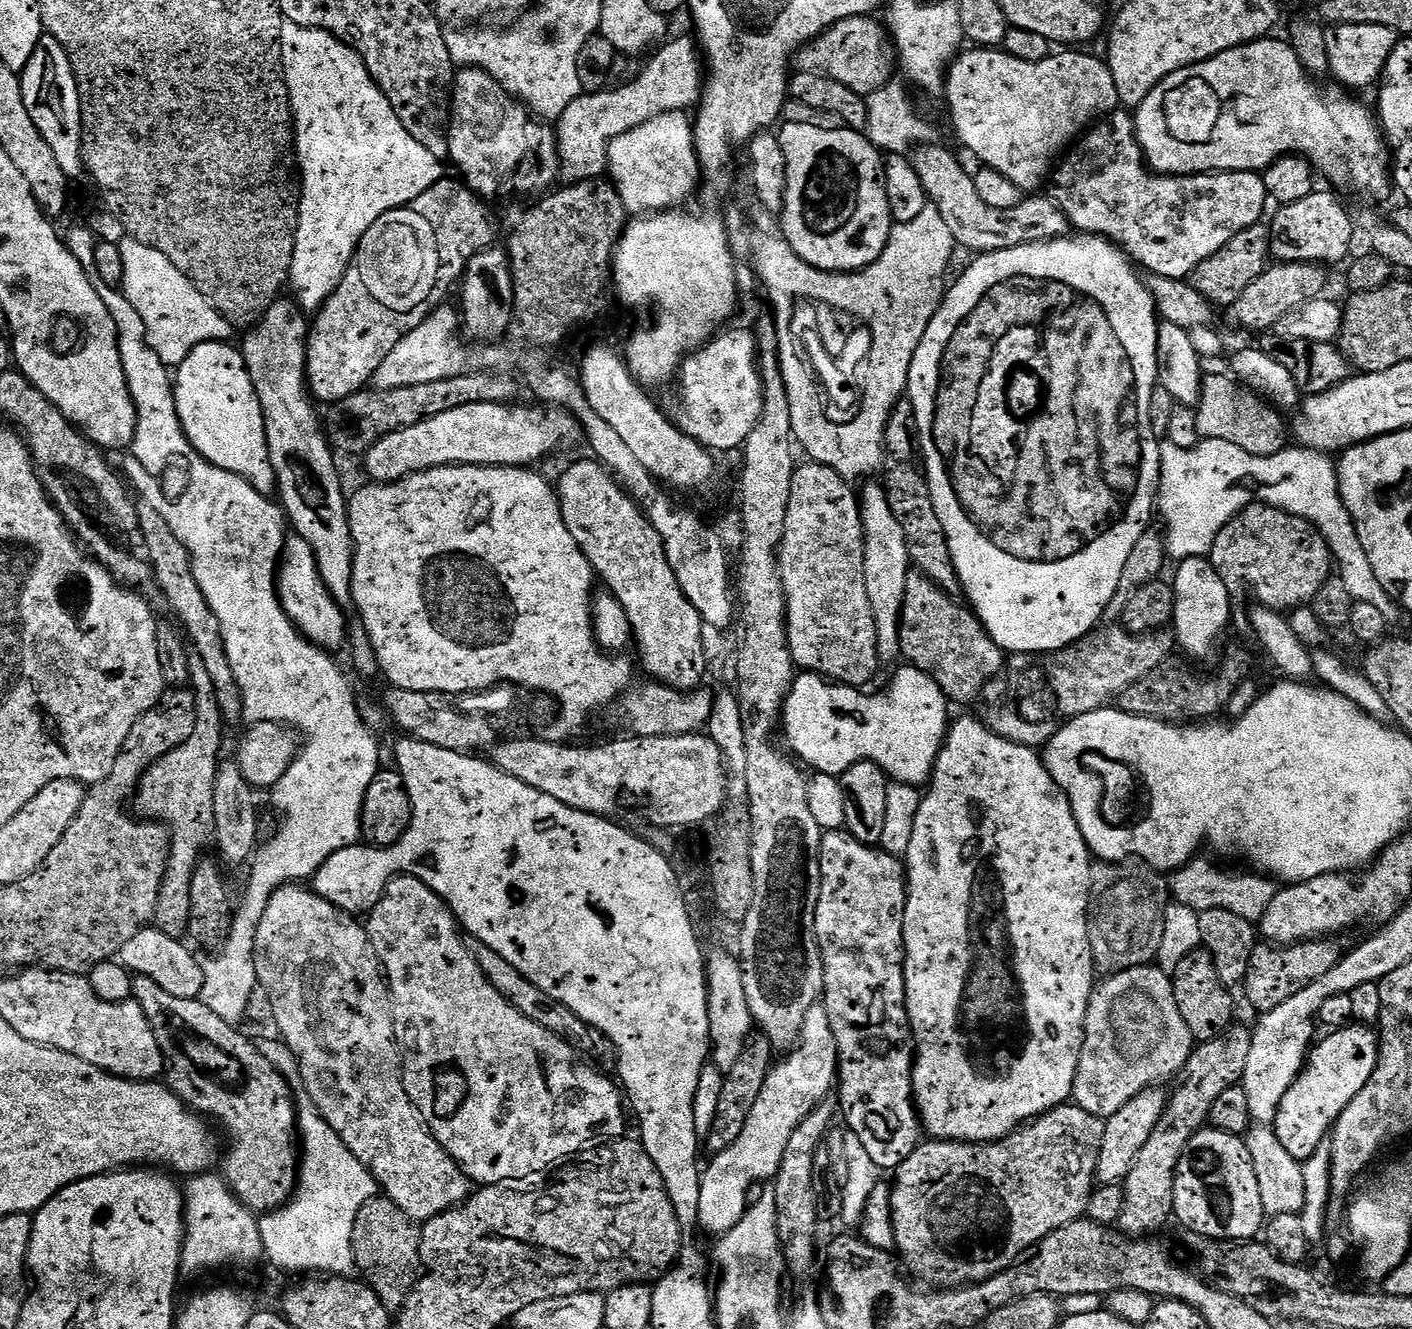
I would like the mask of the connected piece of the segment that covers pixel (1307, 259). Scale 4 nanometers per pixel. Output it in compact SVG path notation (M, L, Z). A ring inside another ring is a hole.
M1317 190L1310 198L1302 198L1302 202L1285 204L1279 209L1273 220L1270 220L1272 238L1271 255L1277 261L1290 264L1317 263L1321 266L1332 266L1348 252L1352 244L1352 228L1354 232L1354 216L1340 205L1337 193Z

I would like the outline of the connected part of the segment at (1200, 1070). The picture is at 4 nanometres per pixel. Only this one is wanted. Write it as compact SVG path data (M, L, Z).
M1233 1026L1218 1038L1205 1040L1193 1047L1192 1055L1189 1056L1187 1064L1182 1069L1182 1075L1179 1077L1180 1085L1174 1090L1171 1089L1168 1105L1164 1108L1158 1126L1154 1126L1154 1134L1150 1134L1150 1138L1146 1138L1146 1144L1142 1146L1142 1150L1138 1150L1138 1158L1134 1158L1134 1162L1128 1167L1127 1176L1122 1181L1124 1199L1120 1201L1118 1228L1123 1235L1142 1238L1156 1234L1156 1231L1167 1222L1168 1216L1170 1220L1173 1215L1172 1203L1174 1202L1174 1182L1178 1162L1182 1158L1190 1138L1194 1138L1194 1134L1209 1123L1214 1102L1230 1087L1241 1083L1243 1070L1246 1069L1246 1058L1250 1053L1251 1038L1252 1033L1248 1028Z

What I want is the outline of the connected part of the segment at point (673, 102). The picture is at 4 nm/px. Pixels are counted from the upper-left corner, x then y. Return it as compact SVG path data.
M689 36L661 43L655 49L656 57L641 70L637 80L621 88L582 94L566 106L554 128L556 145L560 148L561 181L579 182L603 177L608 166L608 147L614 138L642 126L642 122L654 118L659 112L683 112L699 105L702 52L697 41Z

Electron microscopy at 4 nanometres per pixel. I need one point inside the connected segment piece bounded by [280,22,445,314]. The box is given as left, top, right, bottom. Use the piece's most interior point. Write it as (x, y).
(358, 161)

